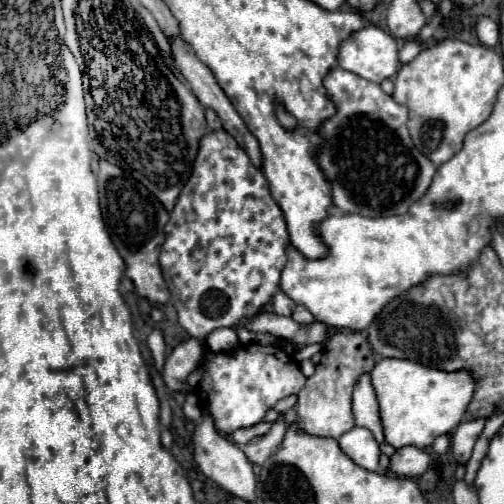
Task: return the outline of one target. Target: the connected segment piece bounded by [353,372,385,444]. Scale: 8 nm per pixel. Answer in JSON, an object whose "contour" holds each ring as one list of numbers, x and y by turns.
{"contour":[[363,372,353,388,353,416,355,416,355,424,369,428,379,444,385,442,383,426,379,420,379,404,375,398,375,390,371,386,369,372]]}

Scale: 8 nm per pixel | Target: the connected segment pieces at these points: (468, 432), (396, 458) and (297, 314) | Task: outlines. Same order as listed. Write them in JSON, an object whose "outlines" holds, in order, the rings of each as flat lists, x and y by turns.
{"outlines":[[[463,420,457,430,453,432,453,438,451,438,451,452,453,452,453,458,457,460,457,464,467,464,469,462,469,456,473,452,473,444,477,442,477,436,483,432,483,426,485,426,485,420]],[[405,446,399,448,391,458,389,458,389,468,395,476,419,476,423,474,431,464,431,458,425,450,419,450,415,446]],[[295,306,293,320,295,320,295,322,299,322,299,324,313,324,313,322,315,322,313,314,311,314,305,306]]]}

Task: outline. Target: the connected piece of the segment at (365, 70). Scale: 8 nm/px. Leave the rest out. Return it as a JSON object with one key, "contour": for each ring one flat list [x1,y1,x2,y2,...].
{"contour":[[365,26,341,42,337,64,371,82,393,78,399,68,397,42,379,26]]}

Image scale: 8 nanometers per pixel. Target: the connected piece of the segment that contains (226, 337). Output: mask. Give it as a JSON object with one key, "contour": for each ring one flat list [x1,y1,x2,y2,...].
{"contour":[[219,328,219,330,213,330,209,336,207,336,207,348,213,350,213,352,223,352,223,350,231,350,231,348,237,348,241,342,235,334,233,328]]}

